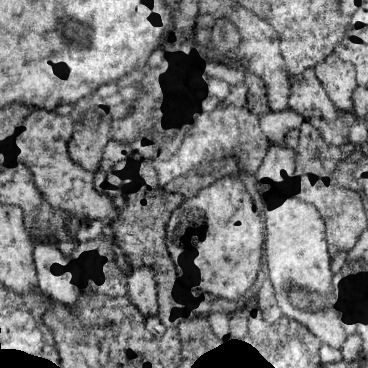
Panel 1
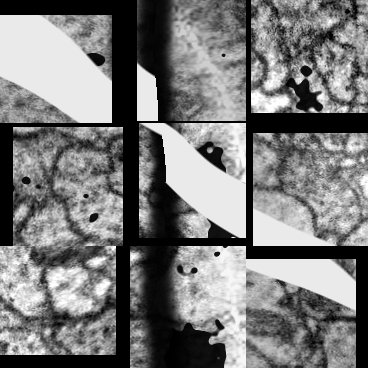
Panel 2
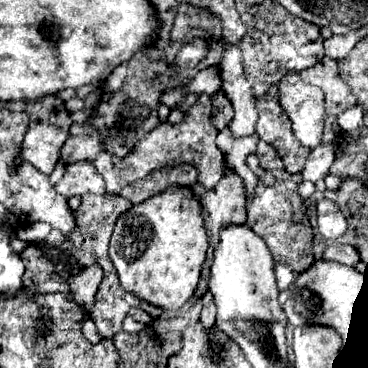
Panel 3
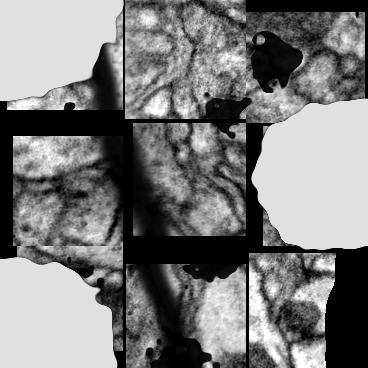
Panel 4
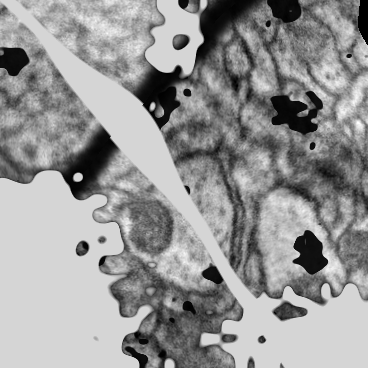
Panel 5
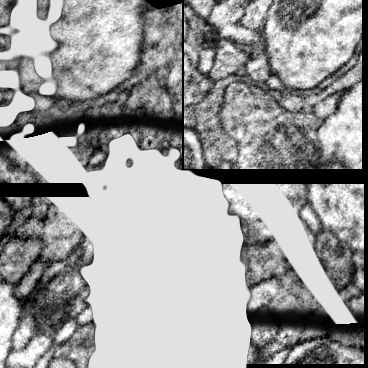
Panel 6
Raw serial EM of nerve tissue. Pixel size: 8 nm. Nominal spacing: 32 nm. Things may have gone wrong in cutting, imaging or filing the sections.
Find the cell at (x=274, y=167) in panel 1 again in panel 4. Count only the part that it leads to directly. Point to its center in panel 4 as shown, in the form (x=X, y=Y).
(x=213, y=215)

